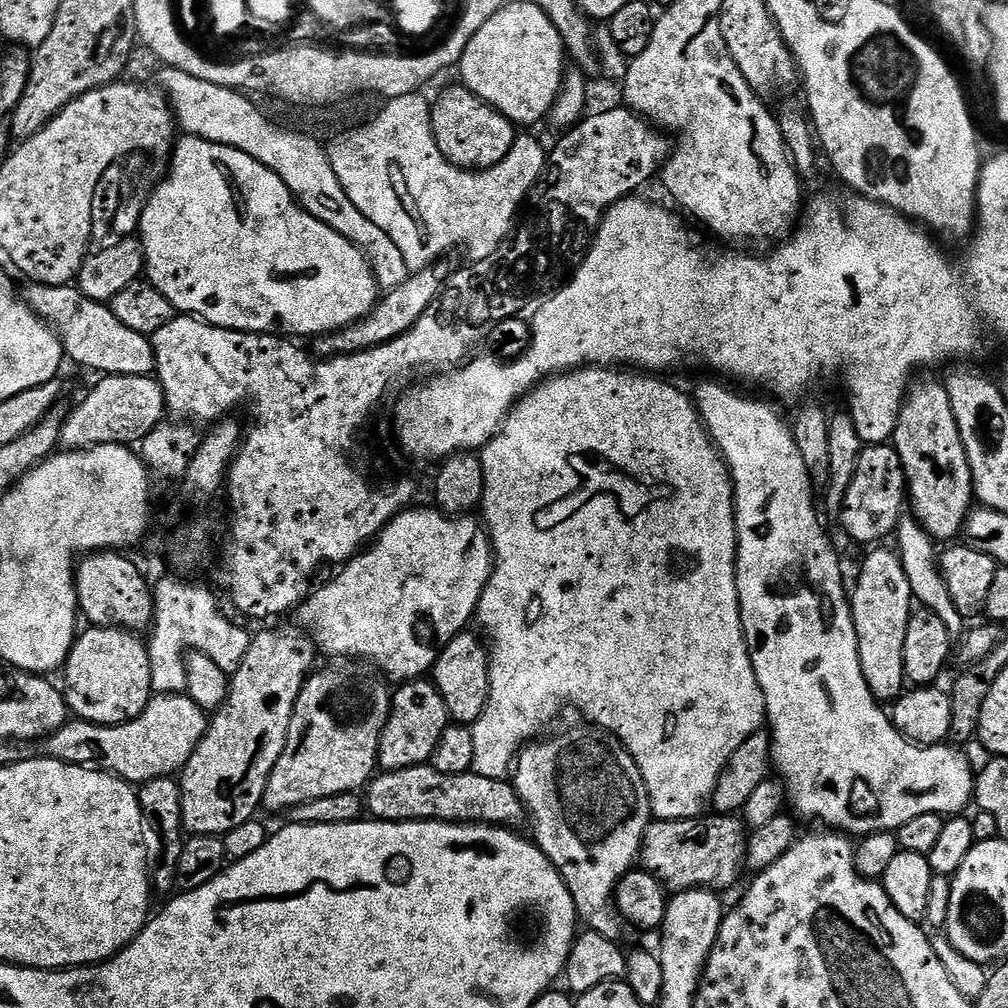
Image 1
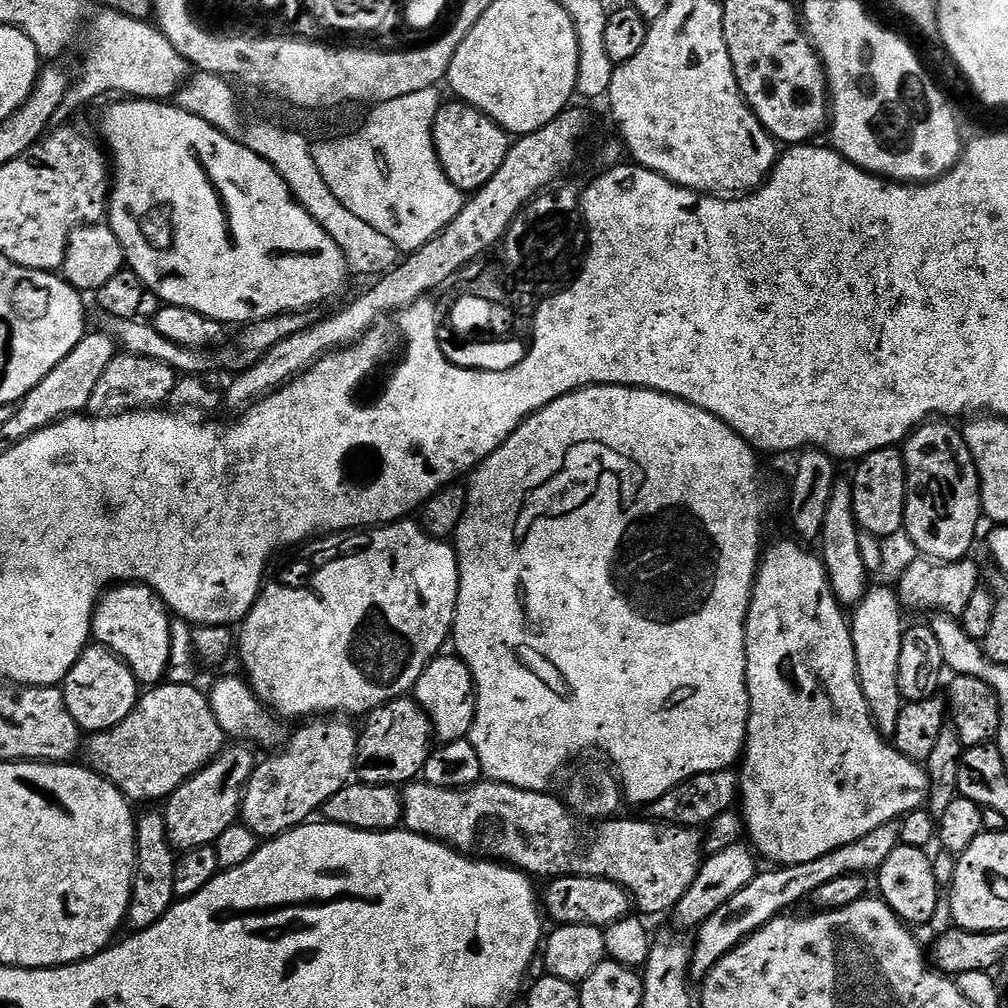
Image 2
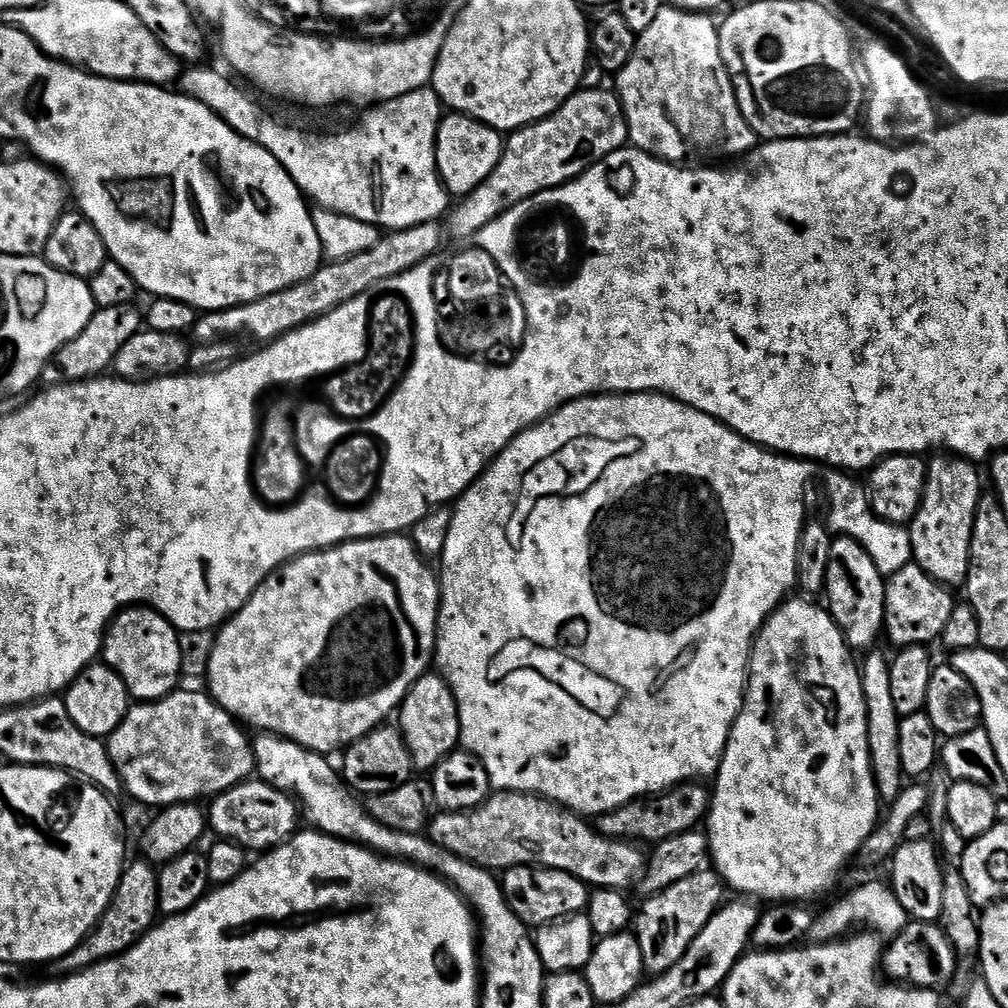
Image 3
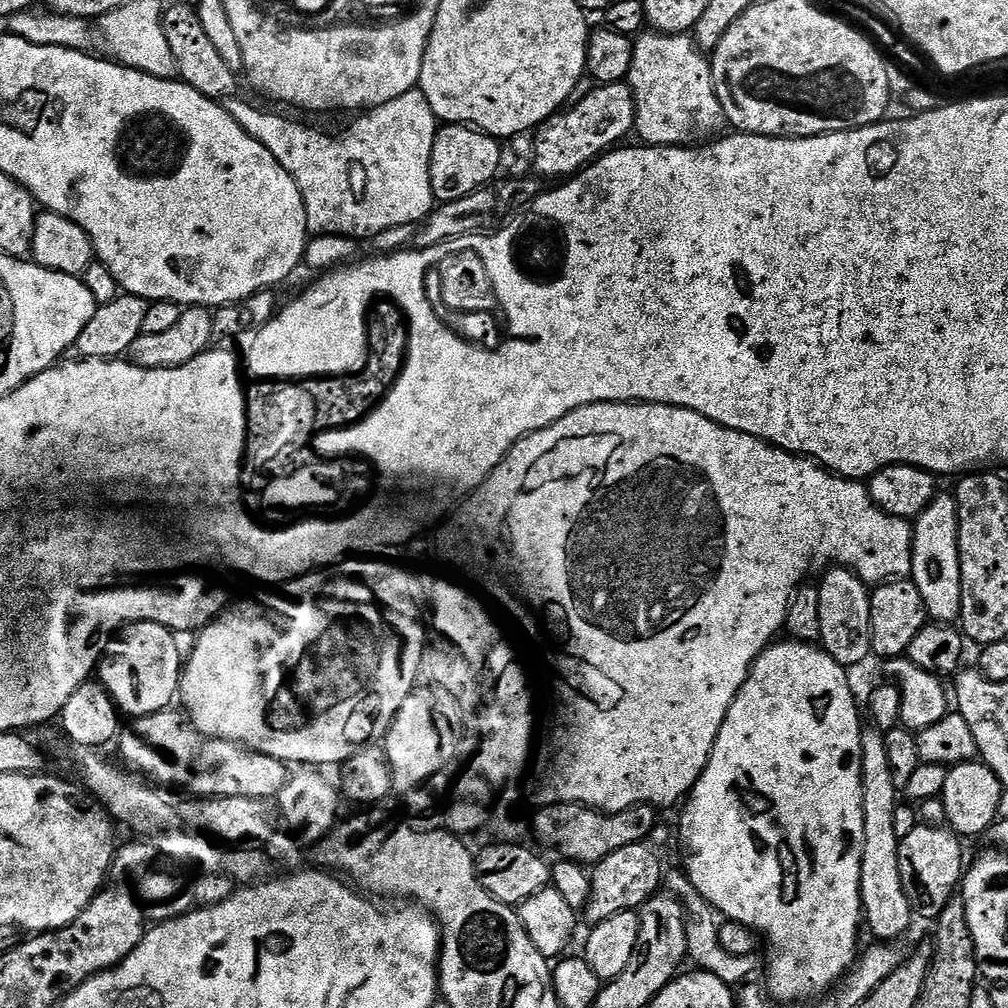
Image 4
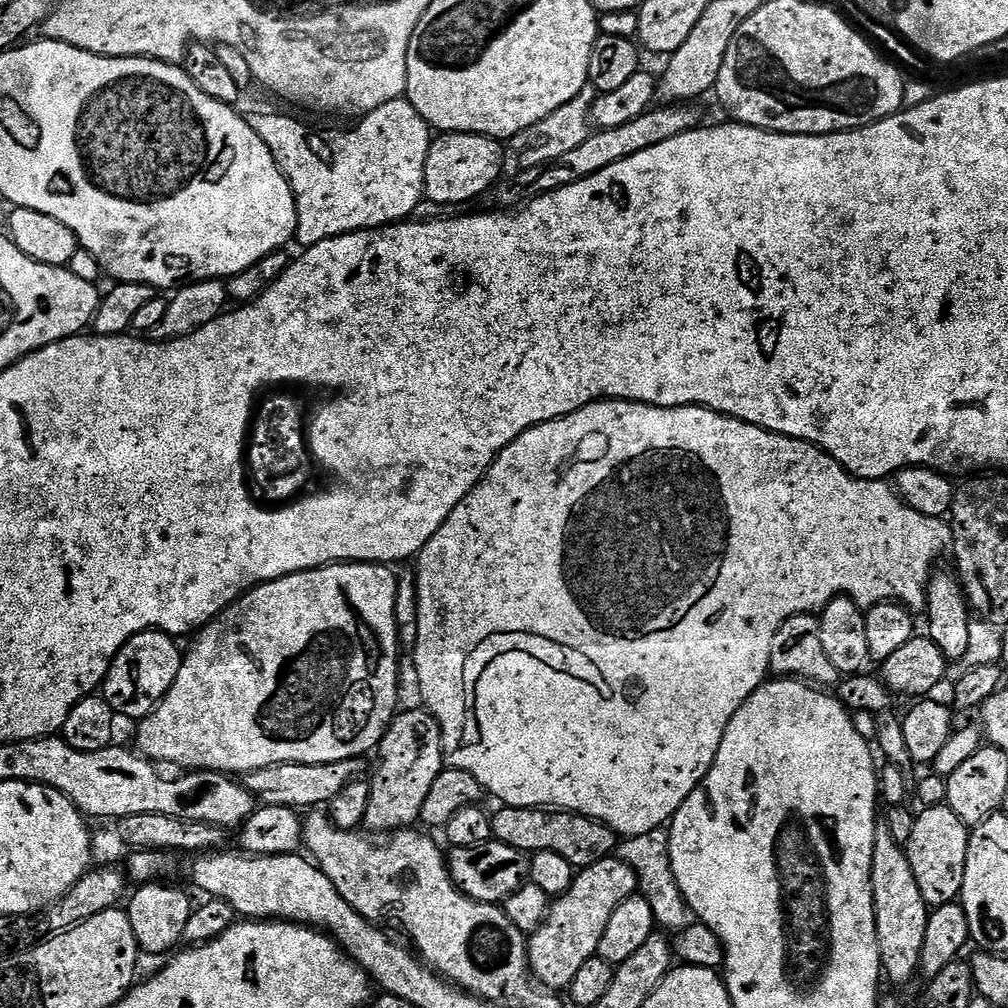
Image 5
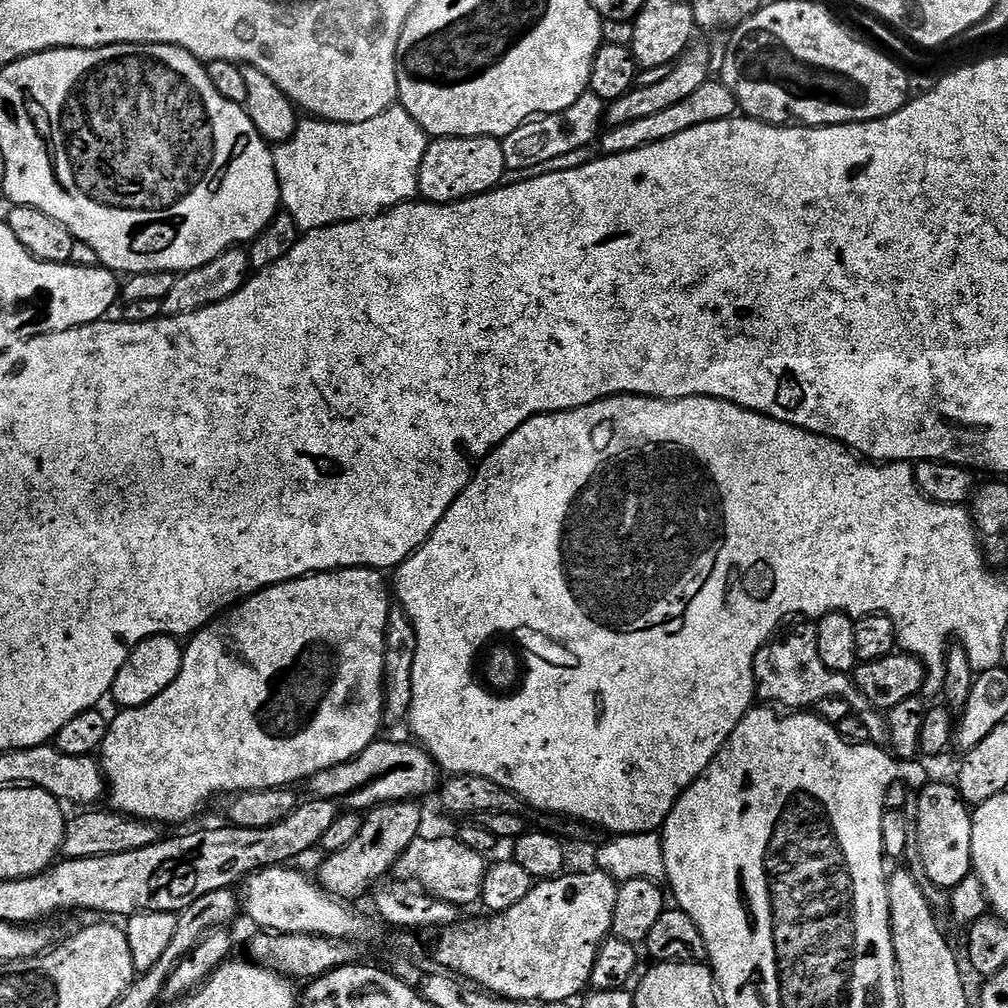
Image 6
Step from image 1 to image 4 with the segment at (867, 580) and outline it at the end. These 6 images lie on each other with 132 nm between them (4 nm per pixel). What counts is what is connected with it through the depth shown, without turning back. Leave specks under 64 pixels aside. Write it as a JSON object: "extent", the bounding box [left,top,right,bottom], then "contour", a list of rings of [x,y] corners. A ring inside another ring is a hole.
{"extent":[860,726,914,942],"contour":[[[868,726],[860,733],[862,738],[862,800],[866,842],[862,854],[862,909],[866,928],[880,942],[896,942],[908,932],[914,913],[902,886],[902,870],[898,862],[901,840],[894,828],[894,816],[902,803],[902,790],[894,782],[890,754],[884,741],[885,733],[875,726]]]}

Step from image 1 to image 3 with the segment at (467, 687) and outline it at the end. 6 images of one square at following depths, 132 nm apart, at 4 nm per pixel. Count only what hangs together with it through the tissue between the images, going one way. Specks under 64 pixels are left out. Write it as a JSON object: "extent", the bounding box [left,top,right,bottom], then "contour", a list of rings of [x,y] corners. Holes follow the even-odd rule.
{"extent":[398,670,460,774],"contour":[[[429,670],[414,682],[414,686],[406,694],[404,703],[398,709],[398,727],[404,736],[406,746],[410,750],[413,769],[420,774],[431,773],[432,769],[452,752],[457,751],[460,744],[460,719],[458,706],[450,686],[444,677]]]}

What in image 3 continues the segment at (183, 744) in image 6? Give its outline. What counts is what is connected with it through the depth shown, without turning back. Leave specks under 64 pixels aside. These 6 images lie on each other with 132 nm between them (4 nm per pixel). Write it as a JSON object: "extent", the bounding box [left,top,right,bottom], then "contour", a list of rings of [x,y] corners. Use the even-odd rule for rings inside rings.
{"extent":[206,534,440,754],"contour":[[[404,534],[373,536],[367,540],[349,540],[323,552],[307,552],[304,556],[288,561],[283,568],[277,568],[254,590],[254,594],[215,633],[213,652],[210,654],[206,675],[207,691],[218,706],[235,716],[241,725],[256,728],[257,733],[270,732],[284,740],[298,742],[311,752],[325,754],[339,753],[349,744],[358,742],[366,734],[381,727],[388,715],[395,713],[404,703],[406,694],[418,682],[418,678],[429,671],[436,650],[436,627],[440,613],[440,582],[435,571],[428,569],[429,561],[421,556],[411,539]]]}

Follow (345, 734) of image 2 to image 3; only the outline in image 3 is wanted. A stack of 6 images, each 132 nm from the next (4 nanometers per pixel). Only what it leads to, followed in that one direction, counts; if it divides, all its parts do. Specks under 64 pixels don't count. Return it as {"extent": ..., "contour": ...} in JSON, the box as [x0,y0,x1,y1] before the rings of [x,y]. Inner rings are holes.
{"extent":[206,778,302,854],"contour":[[[259,778],[246,780],[215,797],[207,805],[206,815],[208,828],[216,831],[219,839],[234,842],[252,854],[270,852],[291,840],[298,831],[296,823],[302,820],[302,813],[293,797]]]}

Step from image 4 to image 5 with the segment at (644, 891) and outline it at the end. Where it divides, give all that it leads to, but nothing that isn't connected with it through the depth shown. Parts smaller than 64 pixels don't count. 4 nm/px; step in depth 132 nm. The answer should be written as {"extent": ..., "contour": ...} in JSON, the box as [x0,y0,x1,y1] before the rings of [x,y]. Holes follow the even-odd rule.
{"extent":[528,858,637,990],"contour":[[[617,858],[579,869],[570,890],[551,901],[547,920],[538,931],[531,933],[528,940],[528,967],[532,969],[533,977],[549,990],[571,989],[578,969],[591,956],[597,955],[598,942],[602,942],[602,933],[614,910],[637,892],[636,872]]]}

